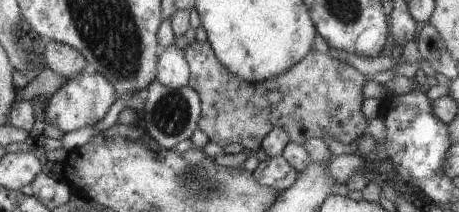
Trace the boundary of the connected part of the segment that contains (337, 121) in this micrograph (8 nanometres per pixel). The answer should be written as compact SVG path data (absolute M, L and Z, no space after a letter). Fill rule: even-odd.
M194 41L185 50L186 61L190 67L190 80L188 86L198 93L201 102L201 115L198 121L198 129L208 136L212 143L222 148L240 143L244 149L257 152L261 148L262 139L276 127L284 127L292 143L304 146L304 143L312 137L324 137L332 135L336 141L350 145L354 139L364 135L369 124L368 119L362 113L362 103L365 98L362 95L362 87L367 83L366 77L351 67L349 64L334 59L328 53L320 53L316 49L310 49L302 61L298 61L294 67L286 69L274 79L266 81L244 81L230 73L230 69L222 67L218 61L214 49L208 41Z

